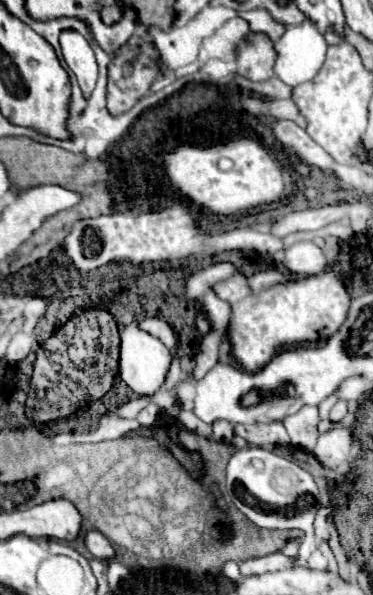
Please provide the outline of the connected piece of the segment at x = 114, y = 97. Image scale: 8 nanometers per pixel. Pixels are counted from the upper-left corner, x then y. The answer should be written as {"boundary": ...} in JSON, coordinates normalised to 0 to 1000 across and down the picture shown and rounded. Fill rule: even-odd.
{"boundary":[[[354,62],[343,72],[332,72],[306,92],[290,109],[290,183],[300,193],[322,193],[327,187],[354,183],[370,166],[381,166],[402,143],[429,126],[434,96],[429,86],[408,76],[408,69],[386,69],[375,62]]]}

